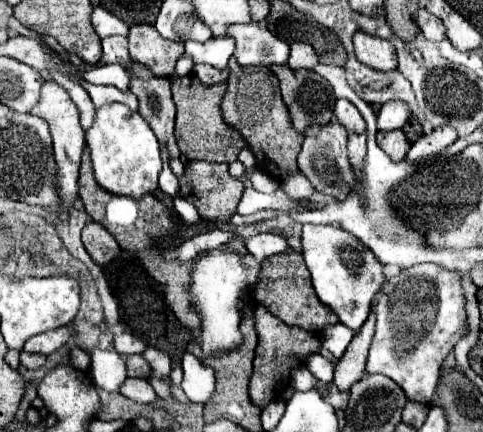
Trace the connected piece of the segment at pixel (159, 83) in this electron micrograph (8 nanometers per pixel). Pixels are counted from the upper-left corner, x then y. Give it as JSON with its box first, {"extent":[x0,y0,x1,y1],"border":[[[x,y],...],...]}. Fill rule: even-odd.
{"extent":[130,62,180,158],"border":[[[132,62],[130,68],[130,92],[140,100],[138,112],[150,124],[160,144],[166,144],[170,158],[178,158],[180,150],[174,138],[176,108],[170,94],[170,78],[154,76],[144,64]]]}

